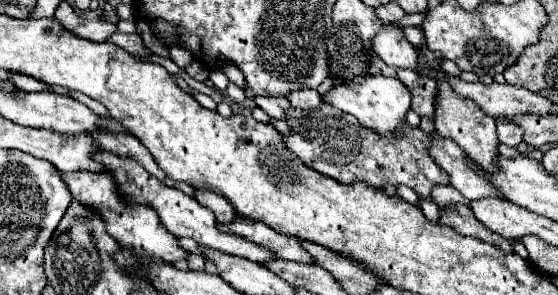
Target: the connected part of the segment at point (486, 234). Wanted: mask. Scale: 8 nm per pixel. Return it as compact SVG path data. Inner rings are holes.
M454 205L450 209L440 211L440 223L452 227L460 235L476 237L476 239L482 239L482 241L486 241L490 245L496 245L506 253L514 251L512 243L506 237L500 237L498 233L494 233L486 225L482 225L466 205Z

